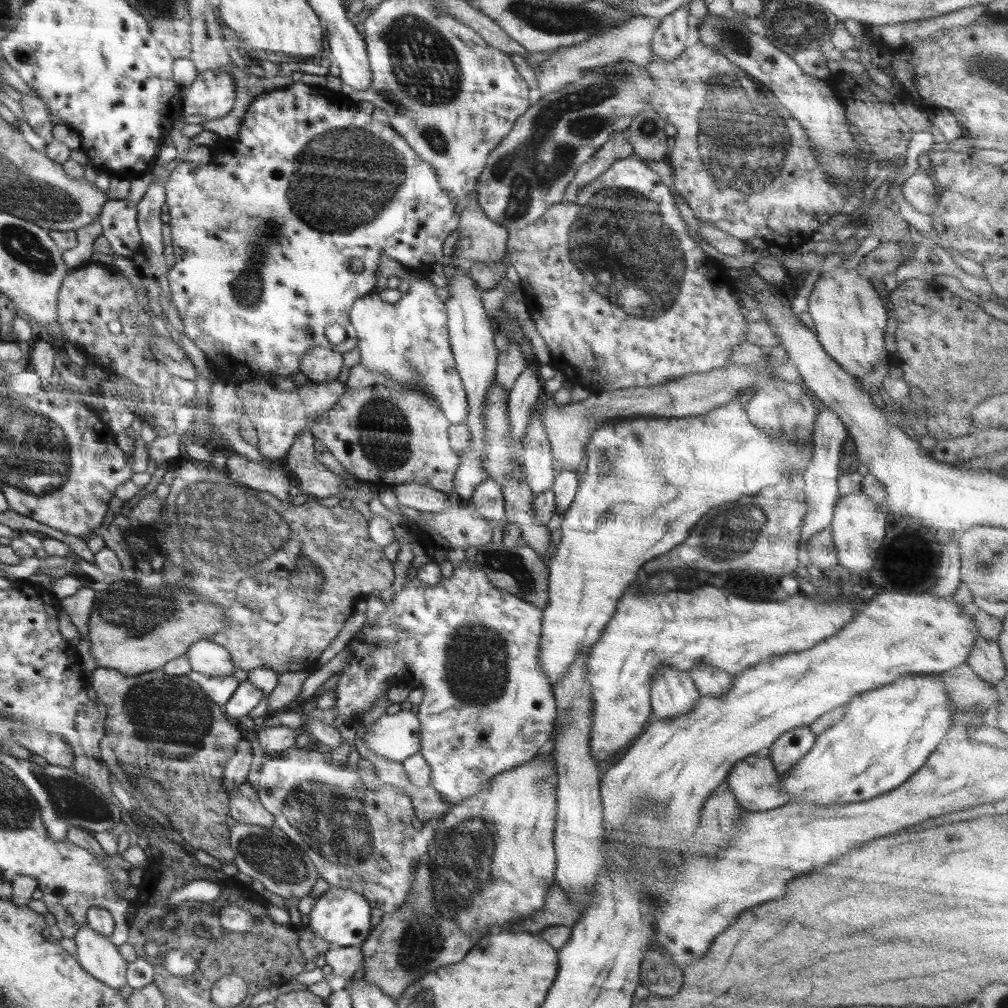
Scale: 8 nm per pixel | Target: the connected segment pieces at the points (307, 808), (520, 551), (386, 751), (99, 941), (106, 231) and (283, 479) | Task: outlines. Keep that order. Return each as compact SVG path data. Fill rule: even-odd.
M316 743L315 749L310 751L292 746L266 758L254 782L259 801L274 817L274 826L281 828L312 860L321 873L320 878L328 882L330 889L340 887L359 892L371 908L394 912L411 895L409 890L415 877L415 864L429 852L440 819L424 822L422 829L412 827L416 816L411 796L406 791L385 785L370 790L352 768L326 762L318 752L324 746L326 744Z
M487 542L477 546L477 559L488 574L489 581L500 590L519 596L534 606L544 609L548 604L549 570L543 559L528 545L520 543L517 548L504 546L504 543Z
M410 710L382 715L365 734L365 747L376 756L402 763L421 749L420 721Z
M89 924L80 928L73 939L77 945L75 955L90 976L104 981L110 988L126 988L126 974L131 962L122 956L119 944L114 944L110 937L97 932Z
M128 198L111 200L106 204L98 225L116 255L132 255L140 246L137 208Z
M229 452L224 468L227 475L236 482L250 488L270 493L286 502L291 502L288 492L291 482L284 469L270 469L269 465L251 461L247 456Z

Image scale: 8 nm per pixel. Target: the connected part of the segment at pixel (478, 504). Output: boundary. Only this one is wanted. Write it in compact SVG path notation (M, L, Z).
M486 479L478 484L470 501L484 518L496 522L499 526L506 524L502 487L495 480Z

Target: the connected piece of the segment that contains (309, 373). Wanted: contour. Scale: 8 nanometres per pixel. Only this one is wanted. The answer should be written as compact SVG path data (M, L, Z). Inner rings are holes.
M313 346L302 355L299 369L314 383L338 380L343 366L343 353L322 346Z

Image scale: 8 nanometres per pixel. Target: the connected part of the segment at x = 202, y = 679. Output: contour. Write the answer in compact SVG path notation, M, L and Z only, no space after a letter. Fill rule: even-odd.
M191 672L187 675L188 679L199 685L203 693L221 709L226 702L234 695L236 688L239 686L239 680L233 676L208 676L204 673Z

